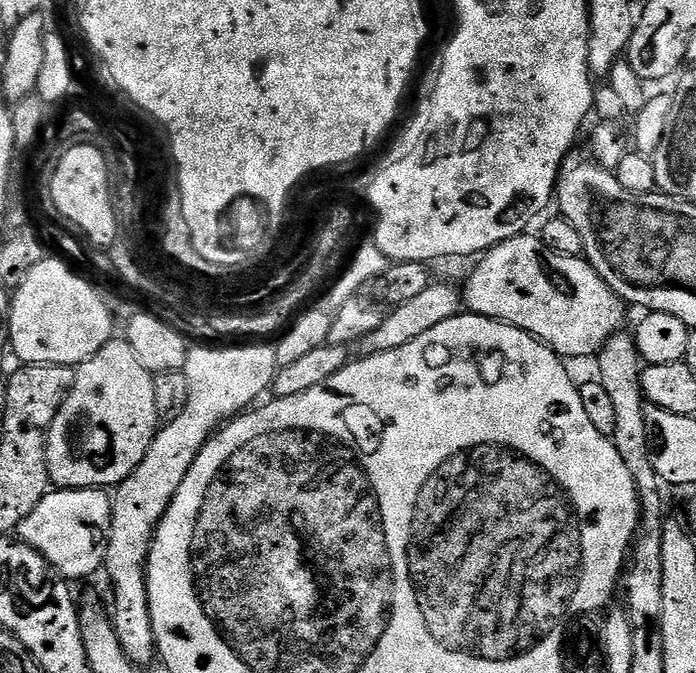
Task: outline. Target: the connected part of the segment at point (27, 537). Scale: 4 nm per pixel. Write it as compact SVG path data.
M102 488L49 490L20 523L19 539L38 550L69 581L92 576L104 568L108 536L112 532L112 496Z

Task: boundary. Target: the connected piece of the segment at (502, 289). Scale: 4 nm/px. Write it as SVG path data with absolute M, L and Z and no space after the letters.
M528 235L495 244L475 261L476 269L462 284L463 307L529 332L561 358L595 357L604 343L625 327L625 301L587 260L558 254L545 246L539 235Z

